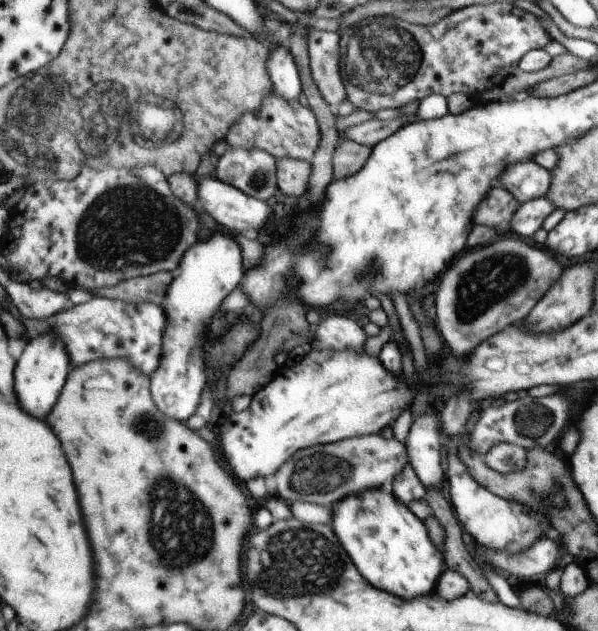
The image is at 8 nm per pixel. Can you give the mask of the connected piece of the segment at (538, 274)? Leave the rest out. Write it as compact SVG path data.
M500 238L498 242L466 252L446 274L442 274L436 290L436 328L452 354L470 354L488 336L504 326L520 322L536 304L536 300L560 278L566 262L552 258L523 242L520 238Z

